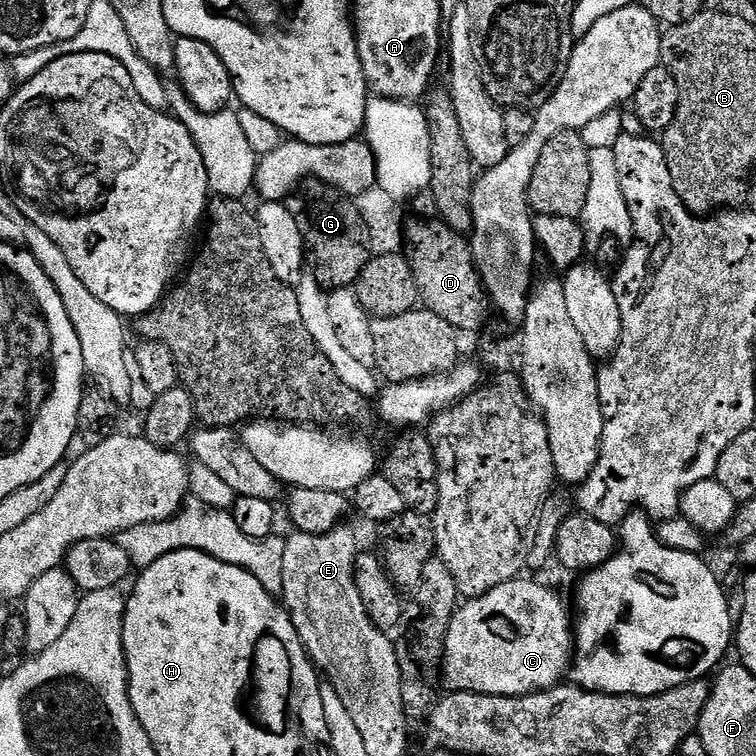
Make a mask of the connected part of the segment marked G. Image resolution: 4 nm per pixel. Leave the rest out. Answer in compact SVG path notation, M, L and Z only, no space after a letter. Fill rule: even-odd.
M308 182L286 200L304 239L304 254L317 282L325 290L352 288L368 264L370 239L353 201L338 189L321 182Z

